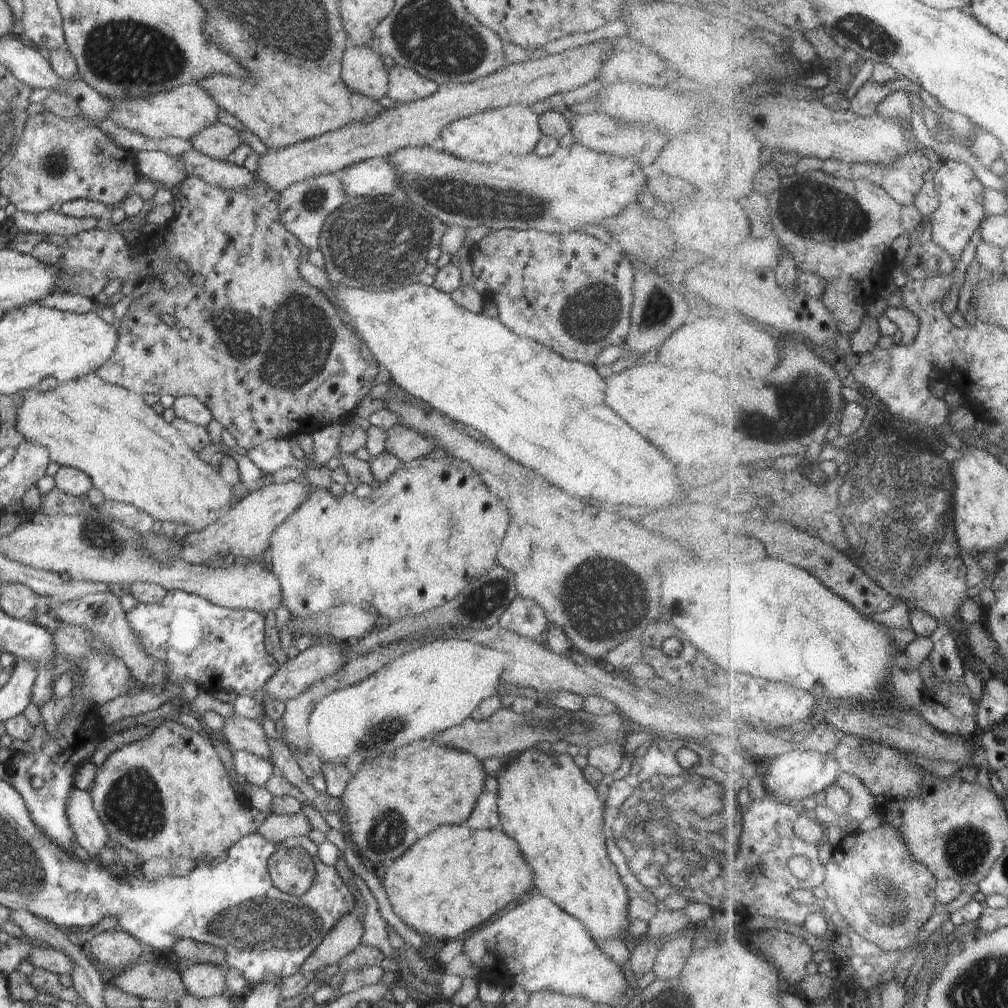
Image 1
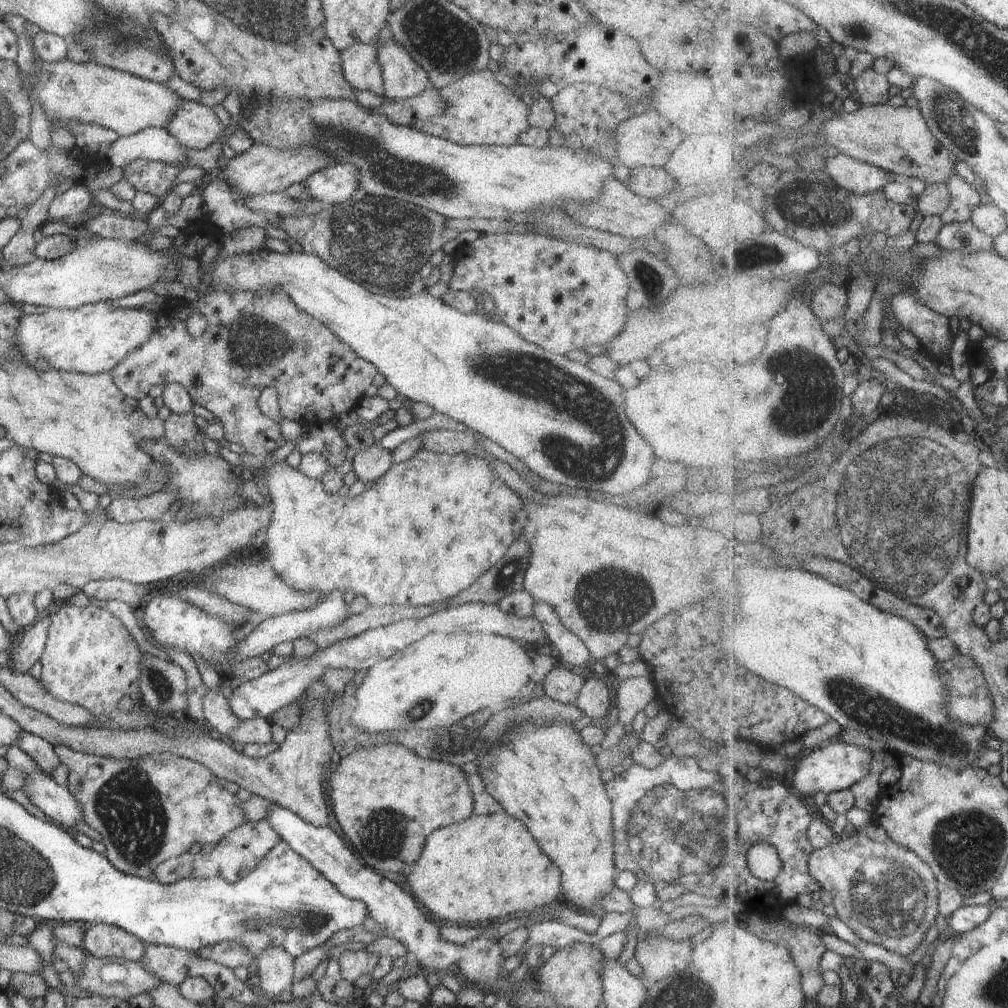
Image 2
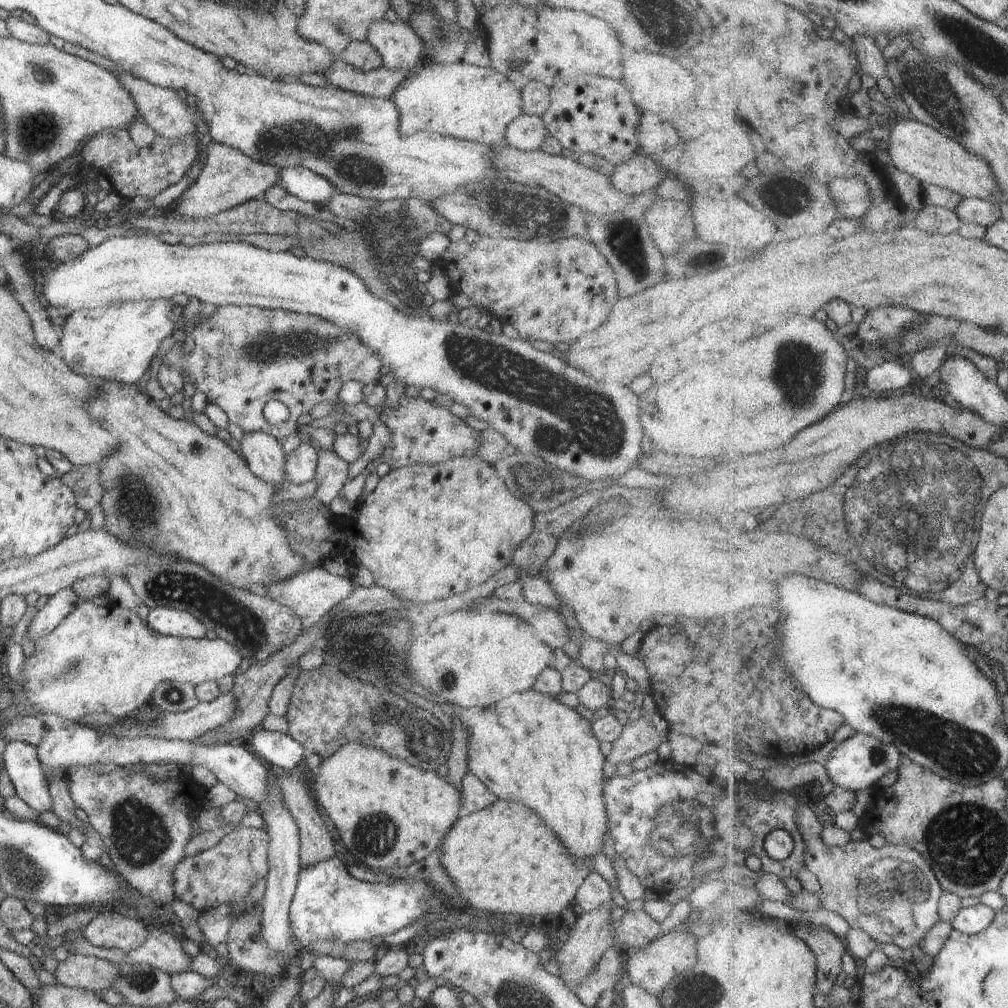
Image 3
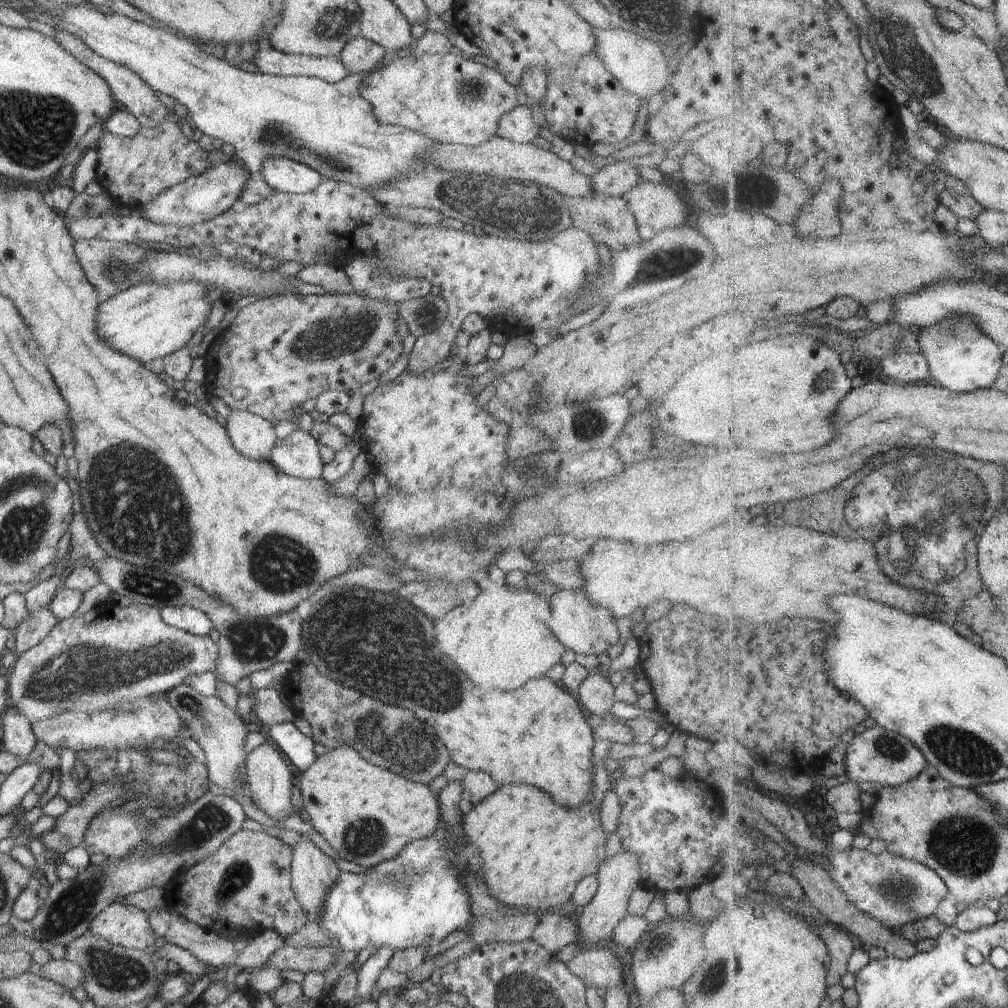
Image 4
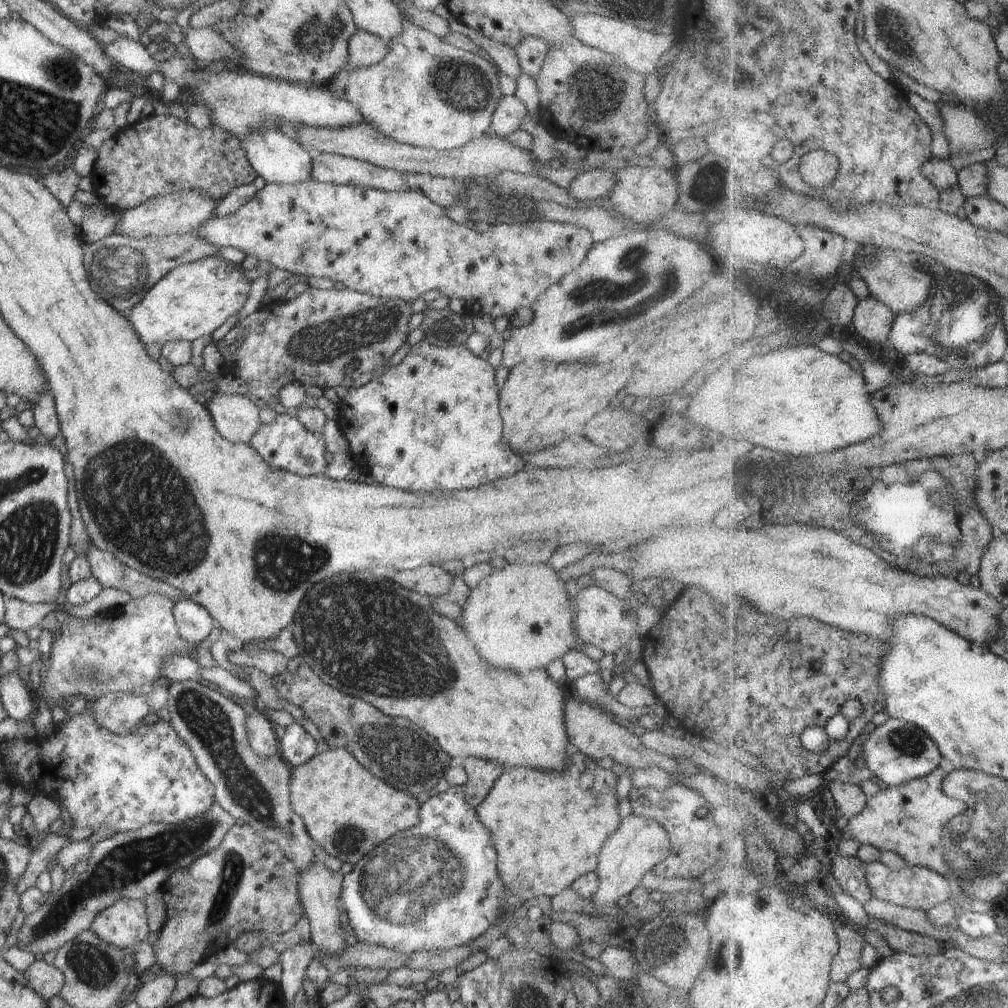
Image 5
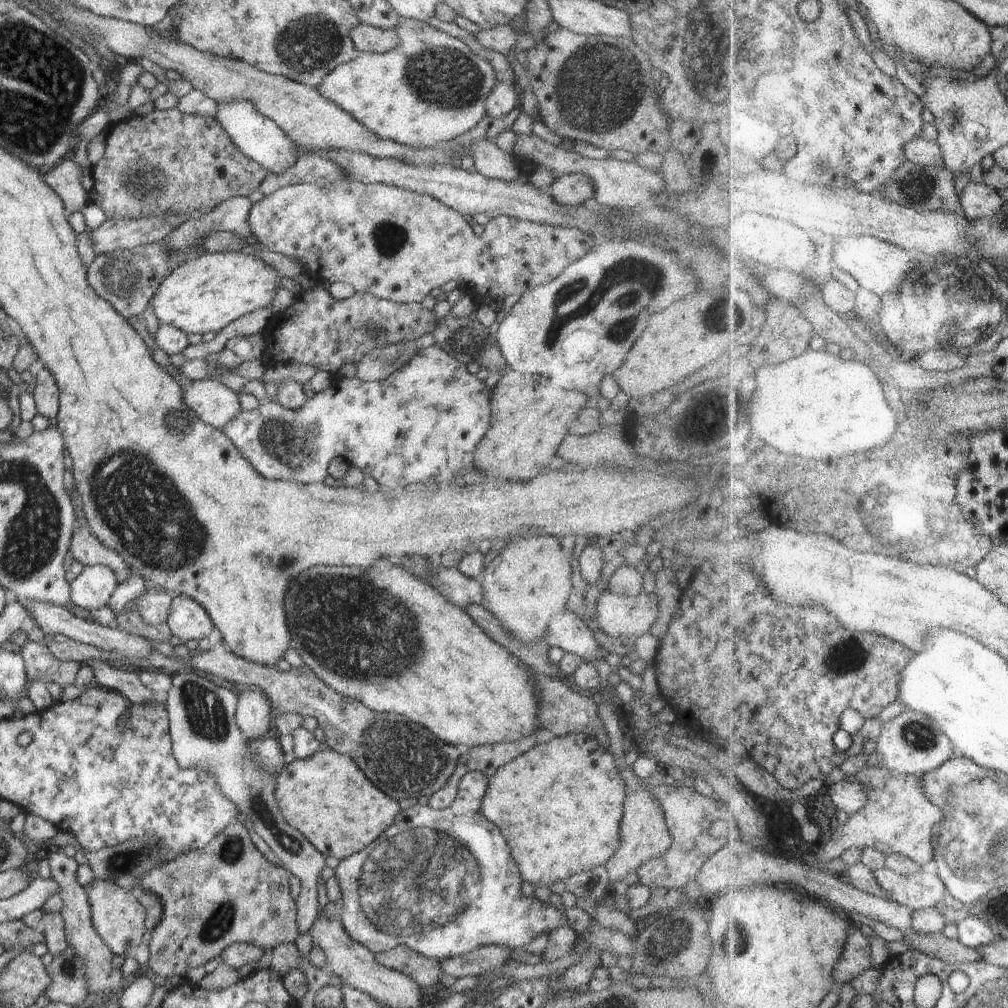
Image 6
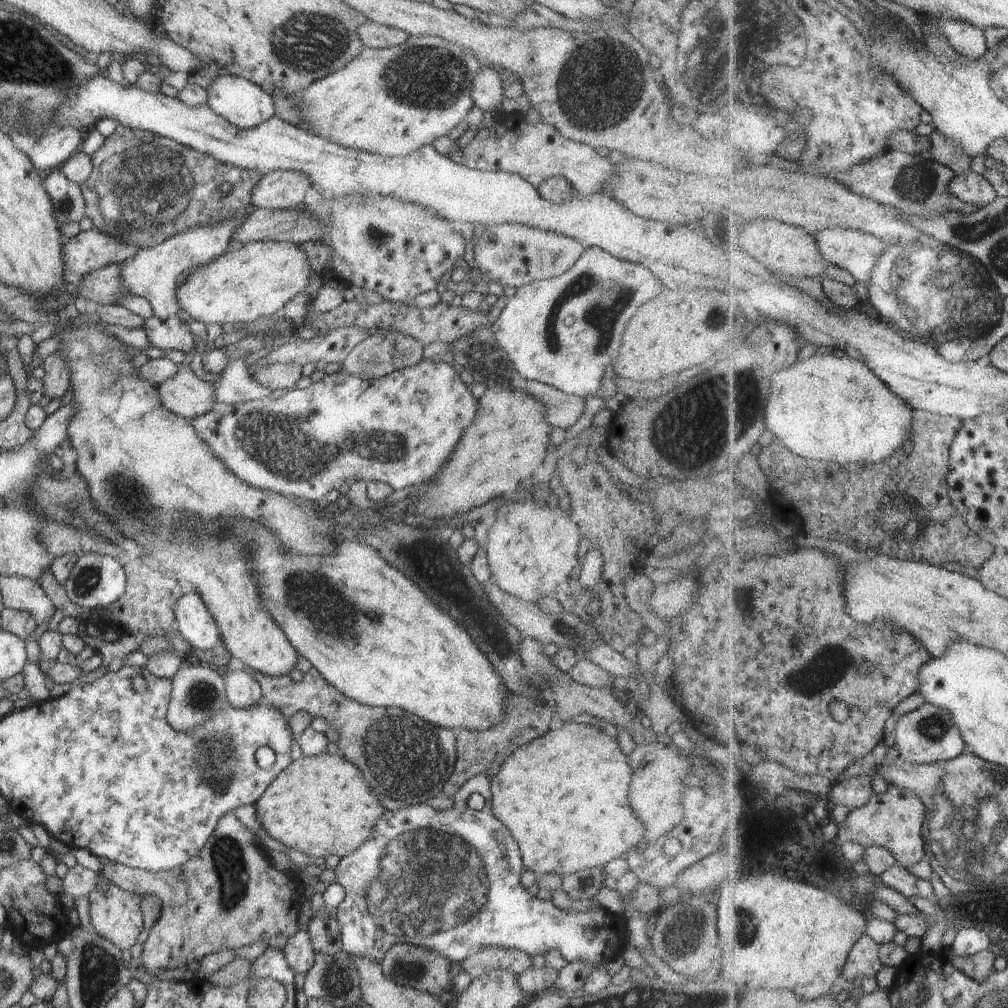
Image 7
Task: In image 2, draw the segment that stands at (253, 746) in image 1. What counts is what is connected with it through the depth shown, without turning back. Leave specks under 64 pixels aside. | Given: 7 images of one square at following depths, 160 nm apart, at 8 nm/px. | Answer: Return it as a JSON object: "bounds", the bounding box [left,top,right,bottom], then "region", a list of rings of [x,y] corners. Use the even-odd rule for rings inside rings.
{"bounds":[204,688,242,740],"region":[[[212,688],[204,696],[204,718],[215,735],[221,736],[224,740],[230,738],[230,734],[236,730],[236,726],[242,722],[236,714],[232,713],[230,704],[220,692],[220,688]]]}

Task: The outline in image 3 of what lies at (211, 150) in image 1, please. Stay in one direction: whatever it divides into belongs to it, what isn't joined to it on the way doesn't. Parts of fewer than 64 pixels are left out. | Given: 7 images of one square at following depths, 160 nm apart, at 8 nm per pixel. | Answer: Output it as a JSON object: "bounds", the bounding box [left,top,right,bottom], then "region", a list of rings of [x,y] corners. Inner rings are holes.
{"bounds":[113,72,201,139],"region":[[[113,72],[113,74],[116,74],[116,78],[120,78],[122,86],[126,86],[126,90],[132,94],[134,104],[138,108],[139,120],[147,123],[152,130],[156,130],[160,137],[176,139],[182,138],[182,136],[198,136],[197,128],[201,121],[200,114],[196,113],[196,109],[194,110],[189,104],[186,104],[184,97],[179,98],[176,90],[155,86],[146,80],[133,77],[129,73]]]}

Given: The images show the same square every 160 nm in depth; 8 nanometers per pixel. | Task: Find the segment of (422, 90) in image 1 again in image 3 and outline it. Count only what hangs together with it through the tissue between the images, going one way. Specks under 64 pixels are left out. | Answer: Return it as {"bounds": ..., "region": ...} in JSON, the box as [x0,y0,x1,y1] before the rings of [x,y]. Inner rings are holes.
{"bounds":[367,20,424,76],"region":[[[376,20],[368,26],[367,42],[376,48],[382,66],[388,70],[405,69],[410,76],[424,63],[422,44],[407,22]]]}

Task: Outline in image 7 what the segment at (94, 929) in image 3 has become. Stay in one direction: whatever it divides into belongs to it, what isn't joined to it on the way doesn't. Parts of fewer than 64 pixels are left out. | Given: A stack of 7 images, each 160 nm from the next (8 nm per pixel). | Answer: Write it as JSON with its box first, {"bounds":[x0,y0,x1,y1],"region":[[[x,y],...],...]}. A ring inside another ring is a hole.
{"bounds":[87,873,144,951],"region":[[[98,873],[98,876],[99,884],[87,894],[90,901],[89,914],[91,923],[98,935],[113,942],[122,951],[130,950],[138,942],[138,935],[144,929],[140,908],[142,896],[121,891],[108,879],[105,879],[104,875]]]}

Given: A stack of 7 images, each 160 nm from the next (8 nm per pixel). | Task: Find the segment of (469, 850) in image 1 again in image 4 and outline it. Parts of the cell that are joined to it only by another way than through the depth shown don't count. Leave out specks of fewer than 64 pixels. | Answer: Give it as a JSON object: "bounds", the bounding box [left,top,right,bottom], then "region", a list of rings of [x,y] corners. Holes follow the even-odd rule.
{"bounds":[461,784,607,913],"region":[[[508,784],[484,798],[473,810],[461,818],[462,832],[476,846],[482,858],[483,881],[490,896],[508,908],[519,908],[543,913],[548,908],[568,902],[576,886],[586,876],[598,872],[606,856],[607,838],[601,824],[601,816],[592,802],[593,792],[580,808],[564,808],[556,804],[546,792],[528,784]]]}

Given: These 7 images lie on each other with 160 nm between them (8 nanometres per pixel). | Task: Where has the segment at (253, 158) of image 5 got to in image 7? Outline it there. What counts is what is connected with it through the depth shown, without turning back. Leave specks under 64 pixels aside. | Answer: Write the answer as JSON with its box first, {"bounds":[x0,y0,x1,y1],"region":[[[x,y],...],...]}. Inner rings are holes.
{"bounds":[206,72,276,128],"region":[[[221,72],[206,90],[208,106],[218,116],[224,117],[238,128],[252,128],[276,115],[275,104],[270,94],[240,75]]]}

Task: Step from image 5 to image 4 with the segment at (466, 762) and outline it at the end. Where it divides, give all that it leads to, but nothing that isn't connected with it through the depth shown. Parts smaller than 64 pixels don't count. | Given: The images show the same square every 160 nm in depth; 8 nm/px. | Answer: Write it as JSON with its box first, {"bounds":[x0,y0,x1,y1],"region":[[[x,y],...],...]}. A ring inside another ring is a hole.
{"bounds":[460,770,500,815],"region":[[[470,770],[462,781],[462,800],[460,800],[460,811],[466,815],[473,810],[484,798],[494,794],[500,787],[486,774],[480,770]]]}

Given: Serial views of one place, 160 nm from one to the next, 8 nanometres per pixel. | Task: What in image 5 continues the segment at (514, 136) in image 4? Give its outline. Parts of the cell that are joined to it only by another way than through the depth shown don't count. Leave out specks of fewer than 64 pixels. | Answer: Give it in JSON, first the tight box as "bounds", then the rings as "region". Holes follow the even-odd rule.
{"bounds":[491,96,528,138],"region":[[[505,96],[500,100],[493,114],[491,129],[498,137],[507,138],[516,131],[522,130],[522,122],[528,116],[526,106],[516,96]]]}

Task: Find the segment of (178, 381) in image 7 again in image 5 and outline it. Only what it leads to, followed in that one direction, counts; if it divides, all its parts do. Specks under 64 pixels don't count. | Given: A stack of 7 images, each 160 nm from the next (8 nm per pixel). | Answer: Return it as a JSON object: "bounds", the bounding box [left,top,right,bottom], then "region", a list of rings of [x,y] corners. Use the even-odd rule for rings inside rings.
{"bounds":[205,392,260,444],"region":[[[214,392],[205,408],[210,412],[214,427],[228,442],[250,444],[256,430],[260,430],[259,409],[244,395]]]}

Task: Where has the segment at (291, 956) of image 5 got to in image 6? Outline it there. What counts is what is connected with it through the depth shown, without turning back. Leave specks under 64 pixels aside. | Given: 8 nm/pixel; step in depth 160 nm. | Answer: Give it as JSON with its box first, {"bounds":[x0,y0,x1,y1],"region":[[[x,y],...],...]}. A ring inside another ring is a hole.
{"bounds":[164,667,326,935],"region":[[[187,667],[172,674],[171,687],[164,702],[169,716],[169,735],[178,764],[182,768],[202,767],[208,771],[228,800],[236,804],[239,812],[250,819],[256,834],[280,858],[284,868],[300,878],[301,891],[295,900],[297,927],[300,935],[310,932],[321,912],[317,884],[320,872],[326,866],[326,857],[292,828],[279,811],[275,797],[276,777],[266,775],[253,762],[247,738],[236,724],[235,692],[212,683],[206,677],[199,676],[193,668]]]}

